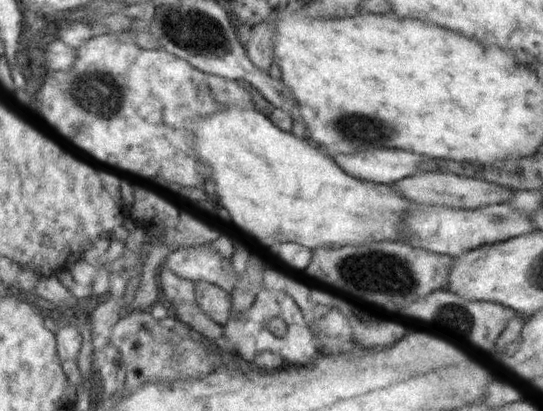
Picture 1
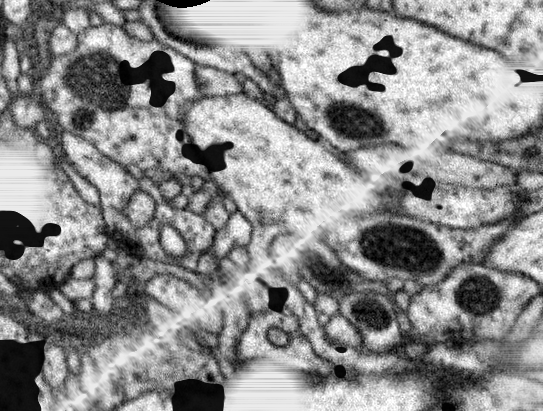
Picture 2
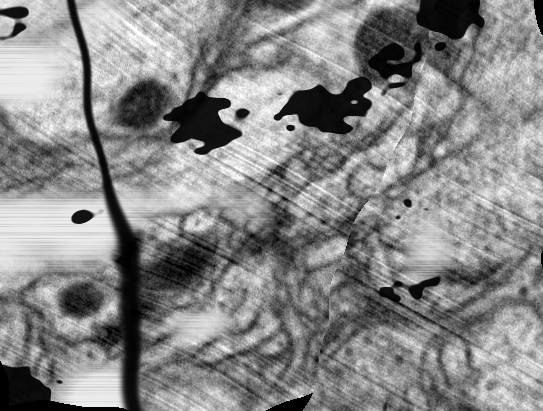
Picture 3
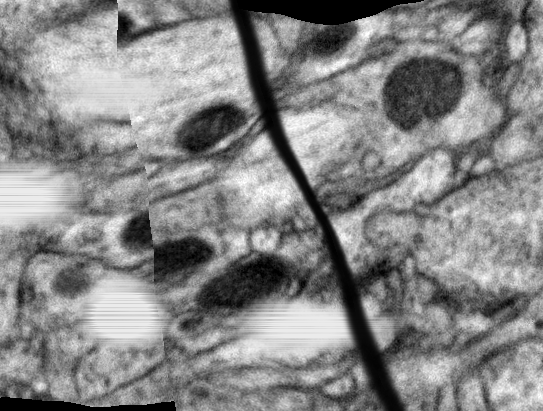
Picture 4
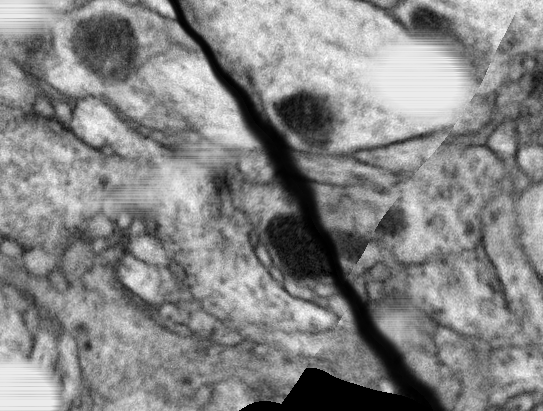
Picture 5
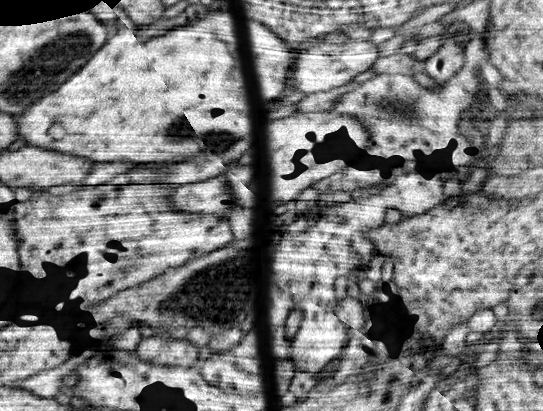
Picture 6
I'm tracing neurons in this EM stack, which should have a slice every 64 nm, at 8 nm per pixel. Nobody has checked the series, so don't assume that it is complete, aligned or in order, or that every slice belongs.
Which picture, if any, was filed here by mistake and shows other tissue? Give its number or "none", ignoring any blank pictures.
none

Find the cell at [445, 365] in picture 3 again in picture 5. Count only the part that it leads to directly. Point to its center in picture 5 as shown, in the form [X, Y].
[45, 356]

